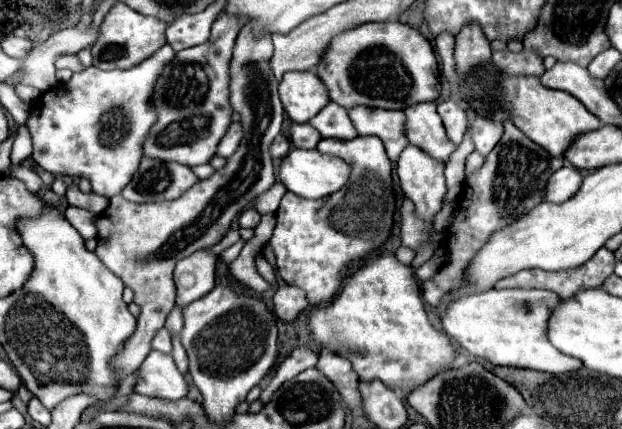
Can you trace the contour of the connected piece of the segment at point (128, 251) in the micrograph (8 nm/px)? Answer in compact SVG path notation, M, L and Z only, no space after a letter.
M244 26L236 38L234 56L230 60L230 106L240 114L244 134L238 150L226 160L222 170L216 170L206 180L198 180L188 192L184 192L184 196L172 202L132 204L122 196L112 196L108 208L96 220L96 256L110 272L134 290L134 302L142 308L134 334L122 344L110 362L120 380L134 374L144 362L144 356L152 350L150 342L156 330L164 326L168 312L176 304L176 286L172 280L176 262L196 250L218 244L232 228L234 218L276 182L268 146L282 130L284 110L278 98L278 80L270 68L272 50L270 36L256 38L250 26Z

